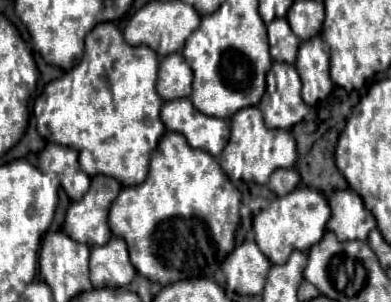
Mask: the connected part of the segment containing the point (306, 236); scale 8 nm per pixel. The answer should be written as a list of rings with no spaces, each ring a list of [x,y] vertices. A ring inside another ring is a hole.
[[[299,186],[287,196],[277,196],[265,210],[261,210],[253,218],[255,242],[273,264],[285,264],[287,256],[293,250],[309,252],[309,248],[323,238],[329,218],[331,218],[331,208],[327,204],[327,198],[315,188]]]

